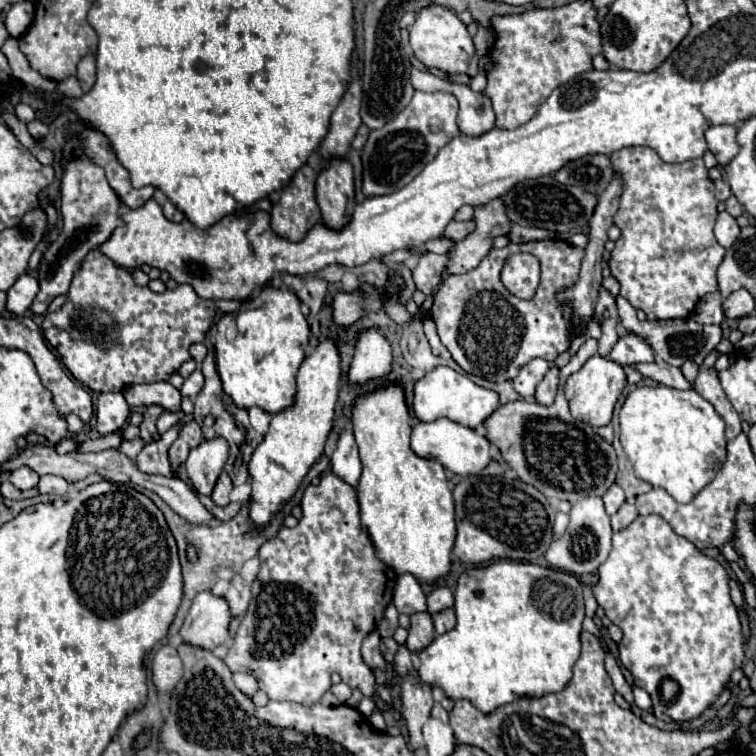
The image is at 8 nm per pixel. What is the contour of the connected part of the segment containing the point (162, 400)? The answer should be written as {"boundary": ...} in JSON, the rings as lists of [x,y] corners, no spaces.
{"boundary":[[[170,382],[136,384],[124,390],[124,398],[132,408],[146,408],[150,404],[162,406],[166,412],[180,412],[180,392]]]}

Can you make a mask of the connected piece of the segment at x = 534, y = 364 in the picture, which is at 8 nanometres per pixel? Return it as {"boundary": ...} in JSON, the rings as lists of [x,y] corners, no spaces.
{"boundary":[[[542,358],[530,360],[530,362],[520,370],[520,374],[512,380],[514,390],[516,390],[520,396],[524,396],[524,398],[532,396],[534,390],[536,390],[536,386],[538,386],[538,382],[542,382],[542,378],[544,378],[544,374],[546,374],[548,370],[550,370],[550,364],[548,364],[546,360],[542,360]]]}

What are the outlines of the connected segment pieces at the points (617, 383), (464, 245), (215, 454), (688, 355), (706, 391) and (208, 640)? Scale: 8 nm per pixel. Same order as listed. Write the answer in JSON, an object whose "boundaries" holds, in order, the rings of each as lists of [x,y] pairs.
{"boundaries":[[[[600,354],[588,358],[588,362],[568,378],[566,382],[566,400],[570,404],[570,412],[574,414],[574,418],[578,418],[580,422],[586,422],[594,428],[606,426],[612,420],[616,402],[622,394],[622,390],[626,388],[626,374],[622,370],[622,366],[610,358],[602,358]]],[[[496,198],[490,204],[476,208],[474,220],[476,220],[476,230],[470,236],[466,236],[462,242],[458,242],[456,250],[450,254],[446,266],[450,274],[462,274],[476,268],[478,262],[482,262],[482,258],[490,252],[494,238],[508,234],[512,228],[510,220],[506,218],[506,208],[502,206],[502,198]]],[[[224,438],[202,440],[196,448],[190,450],[186,460],[186,472],[188,478],[192,480],[192,486],[200,494],[210,496],[226,460],[228,460],[228,442]]],[[[616,296],[616,306],[618,306],[618,316],[622,320],[622,326],[632,332],[638,334],[640,338],[646,338],[646,342],[650,342],[650,346],[654,346],[656,358],[672,364],[672,366],[682,366],[686,360],[694,360],[696,364],[702,364],[704,356],[708,356],[720,342],[722,338],[722,326],[704,326],[694,322],[692,318],[684,318],[684,320],[656,320],[656,322],[640,322],[636,318],[636,310],[630,306],[630,302],[626,302],[626,298]]],[[[700,368],[698,378],[694,380],[694,388],[700,396],[704,396],[714,408],[716,412],[722,416],[722,420],[726,422],[726,438],[732,440],[742,432],[740,426],[740,416],[736,414],[734,406],[730,406],[730,400],[726,398],[722,386],[720,386],[720,378],[718,372],[714,368]]],[[[206,590],[194,598],[192,608],[188,610],[182,624],[180,636],[186,644],[214,650],[216,646],[228,642],[230,620],[232,614],[228,602]]]]}

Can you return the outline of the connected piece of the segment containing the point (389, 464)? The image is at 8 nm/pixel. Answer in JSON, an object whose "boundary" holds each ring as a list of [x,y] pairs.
{"boundary":[[[390,384],[360,396],[352,412],[352,424],[364,466],[356,488],[360,518],[378,558],[396,574],[414,574],[422,584],[444,580],[450,574],[450,554],[456,540],[454,500],[442,464],[424,460],[410,448],[412,428],[404,390]]]}

